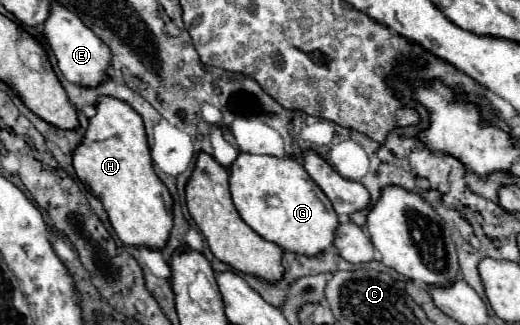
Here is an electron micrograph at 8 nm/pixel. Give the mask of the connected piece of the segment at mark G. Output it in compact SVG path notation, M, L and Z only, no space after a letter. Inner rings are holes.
M239 153L229 169L229 183L233 203L241 219L265 241L279 245L285 253L299 253L317 257L333 247L335 231L339 227L337 213L327 195L311 181L309 173L295 159ZM265 197L279 197L279 205L271 207Z

